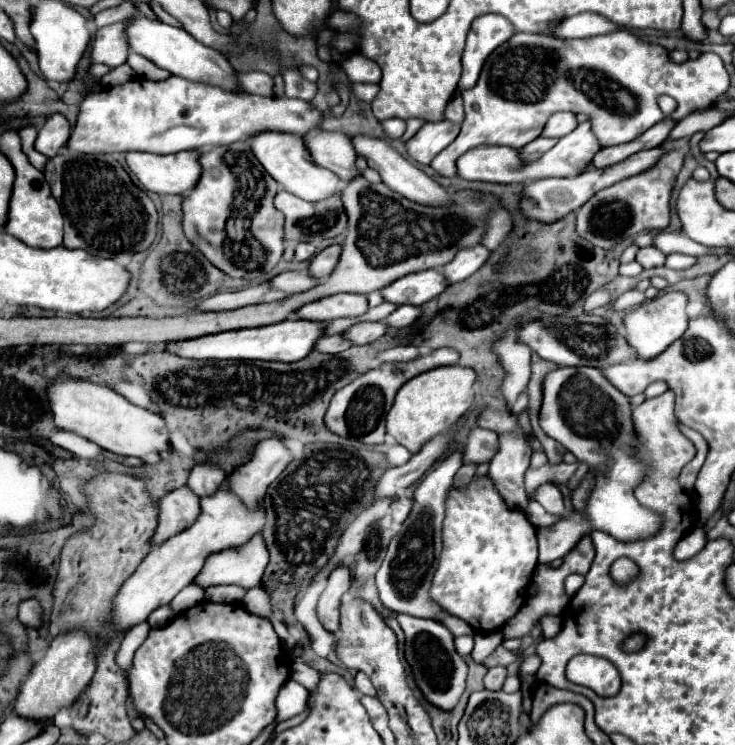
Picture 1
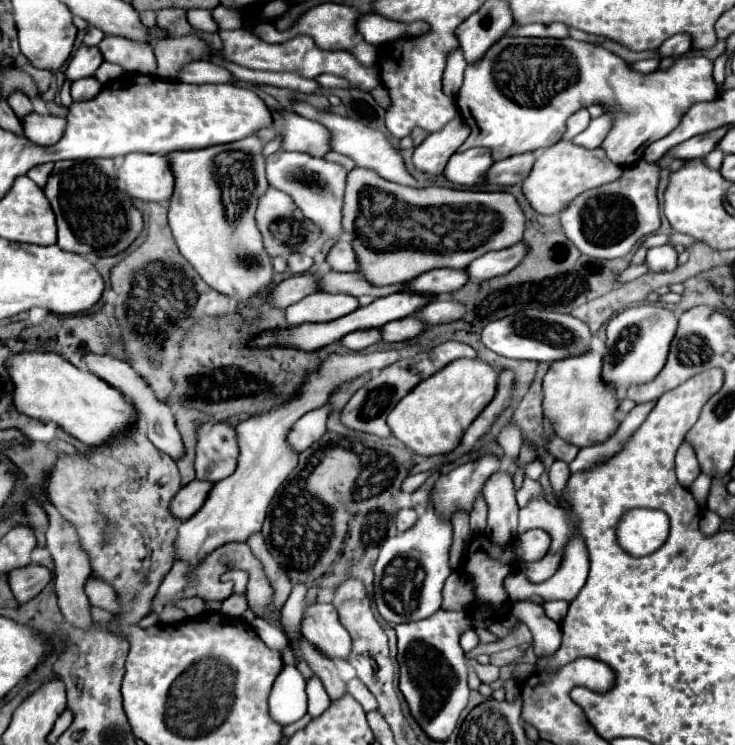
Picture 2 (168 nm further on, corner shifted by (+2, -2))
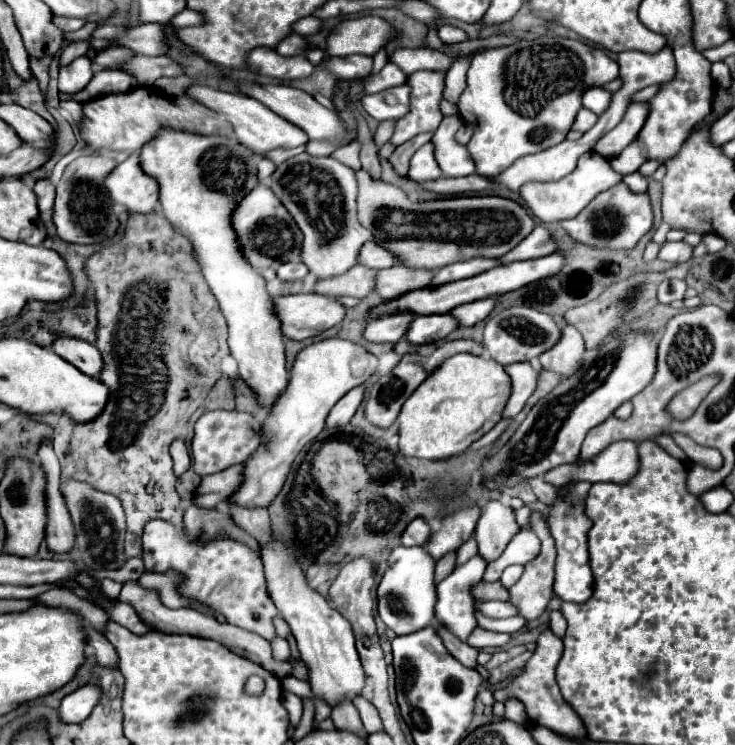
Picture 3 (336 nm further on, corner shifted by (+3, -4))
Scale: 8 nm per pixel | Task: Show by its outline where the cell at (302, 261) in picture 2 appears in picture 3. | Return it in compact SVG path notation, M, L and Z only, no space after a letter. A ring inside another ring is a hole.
M284 263L278 267L276 273L282 281L298 281L308 275L308 269L304 263Z

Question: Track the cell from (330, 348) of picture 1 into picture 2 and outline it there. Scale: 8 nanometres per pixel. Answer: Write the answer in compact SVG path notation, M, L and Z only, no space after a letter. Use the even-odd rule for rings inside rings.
M365 329L365 331L353 331L351 335L345 335L341 339L341 345L347 347L349 351L361 351L373 343L381 341L379 331L377 329Z

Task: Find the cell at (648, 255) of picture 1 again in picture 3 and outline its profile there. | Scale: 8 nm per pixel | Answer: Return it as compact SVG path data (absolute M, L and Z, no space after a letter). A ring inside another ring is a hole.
M676 241L676 243L664 243L662 251L660 251L660 259L662 261L670 261L670 263L686 263L692 259L692 251L694 247L684 243L684 241Z

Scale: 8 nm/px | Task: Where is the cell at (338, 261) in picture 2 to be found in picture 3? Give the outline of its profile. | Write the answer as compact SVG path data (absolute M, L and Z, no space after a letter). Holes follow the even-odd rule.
M368 241L360 251L360 263L372 267L372 269L386 269L400 263L400 259L394 253L388 253L380 243Z

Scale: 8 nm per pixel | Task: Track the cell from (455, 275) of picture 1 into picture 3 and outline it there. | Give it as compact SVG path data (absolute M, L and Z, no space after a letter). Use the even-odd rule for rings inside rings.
M536 225L536 229L520 243L516 249L506 253L502 257L502 263L512 263L512 261L524 261L524 259L536 259L544 257L556 251L556 241L552 239L550 231L542 225Z

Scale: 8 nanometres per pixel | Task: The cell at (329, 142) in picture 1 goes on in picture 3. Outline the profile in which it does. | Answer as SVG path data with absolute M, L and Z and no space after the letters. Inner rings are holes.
M190 85L190 87L186 87L184 95L196 99L204 107L208 107L208 109L220 113L222 117L226 117L226 121L234 127L234 133L236 133L236 139L240 141L240 145L252 149L254 153L266 153L266 151L272 151L276 147L284 147L284 149L300 147L308 141L308 137L302 129L298 129L296 125L290 125L286 119L278 117L276 113L272 113L270 109L260 105L260 101L254 101L250 97L238 95L238 93L218 91L218 89L212 89L208 85Z

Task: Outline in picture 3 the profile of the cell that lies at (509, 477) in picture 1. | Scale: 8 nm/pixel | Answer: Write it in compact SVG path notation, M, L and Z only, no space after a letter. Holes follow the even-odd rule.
M490 501L484 507L484 513L478 519L474 539L478 543L478 555L484 561L496 561L510 539L518 533L518 523L514 519L514 511L500 501Z

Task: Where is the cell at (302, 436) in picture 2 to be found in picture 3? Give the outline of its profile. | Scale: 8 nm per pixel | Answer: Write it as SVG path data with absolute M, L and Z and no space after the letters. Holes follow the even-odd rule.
M358 385L356 389L350 389L338 403L336 407L332 407L328 419L326 419L326 427L340 427L340 425L346 425L352 415L356 413L358 405L362 403L364 399L364 385Z

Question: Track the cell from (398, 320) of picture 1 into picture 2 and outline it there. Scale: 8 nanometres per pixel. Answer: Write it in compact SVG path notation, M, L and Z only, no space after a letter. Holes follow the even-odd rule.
M437 299L437 301L421 307L421 311L417 311L415 317L427 325L437 325L437 323L455 321L461 315L465 315L465 307L461 303L449 301L449 299Z

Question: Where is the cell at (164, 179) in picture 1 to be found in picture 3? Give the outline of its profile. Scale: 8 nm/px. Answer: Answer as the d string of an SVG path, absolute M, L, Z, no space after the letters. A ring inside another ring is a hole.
M136 153L114 167L104 187L112 203L122 205L128 213L152 213L158 203L158 183L140 171Z

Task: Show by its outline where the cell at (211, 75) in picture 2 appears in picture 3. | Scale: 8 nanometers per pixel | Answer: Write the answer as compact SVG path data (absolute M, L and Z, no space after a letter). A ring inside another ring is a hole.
M134 53L126 63L120 65L120 71L132 75L140 87L152 87L156 79L160 77L178 77L182 75L182 67L160 55L160 57L144 57L140 53Z

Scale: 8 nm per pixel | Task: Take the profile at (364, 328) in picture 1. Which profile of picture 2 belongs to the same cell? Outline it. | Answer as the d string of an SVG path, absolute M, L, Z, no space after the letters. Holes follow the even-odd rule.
M411 315L405 319L397 319L393 323L385 323L385 327L379 327L379 331L381 331L383 341L407 341L407 339L413 339L415 335L419 335L423 331L423 327L425 325Z

